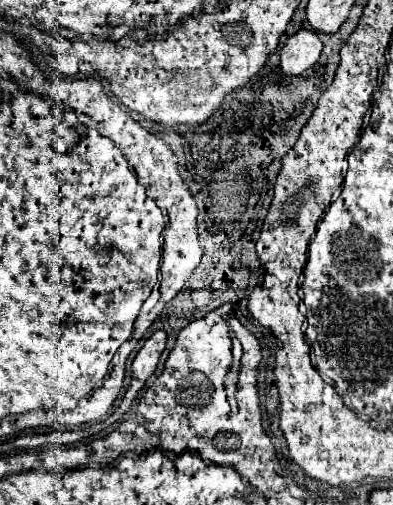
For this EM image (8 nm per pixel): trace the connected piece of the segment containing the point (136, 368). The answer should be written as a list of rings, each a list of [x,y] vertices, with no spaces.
[[[155,331],[149,339],[145,339],[141,351],[133,359],[133,377],[135,379],[145,383],[153,375],[153,371],[157,369],[159,357],[165,349],[165,341],[167,341],[165,331]]]

